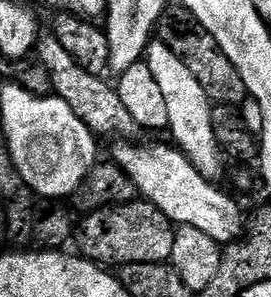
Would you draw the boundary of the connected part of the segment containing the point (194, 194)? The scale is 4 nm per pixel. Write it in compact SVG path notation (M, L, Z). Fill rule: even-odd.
M130 140L119 142L122 143L114 150L113 161L117 162L119 168L130 177L139 195L156 208L160 208L160 212L164 212L164 216L168 216L171 222L178 226L200 228L200 232L212 236L212 240L216 240L219 244L237 242L243 237L244 218L242 222L242 210L238 207L237 200L229 198L211 179L203 178L181 150L170 144L168 146L133 146Z

